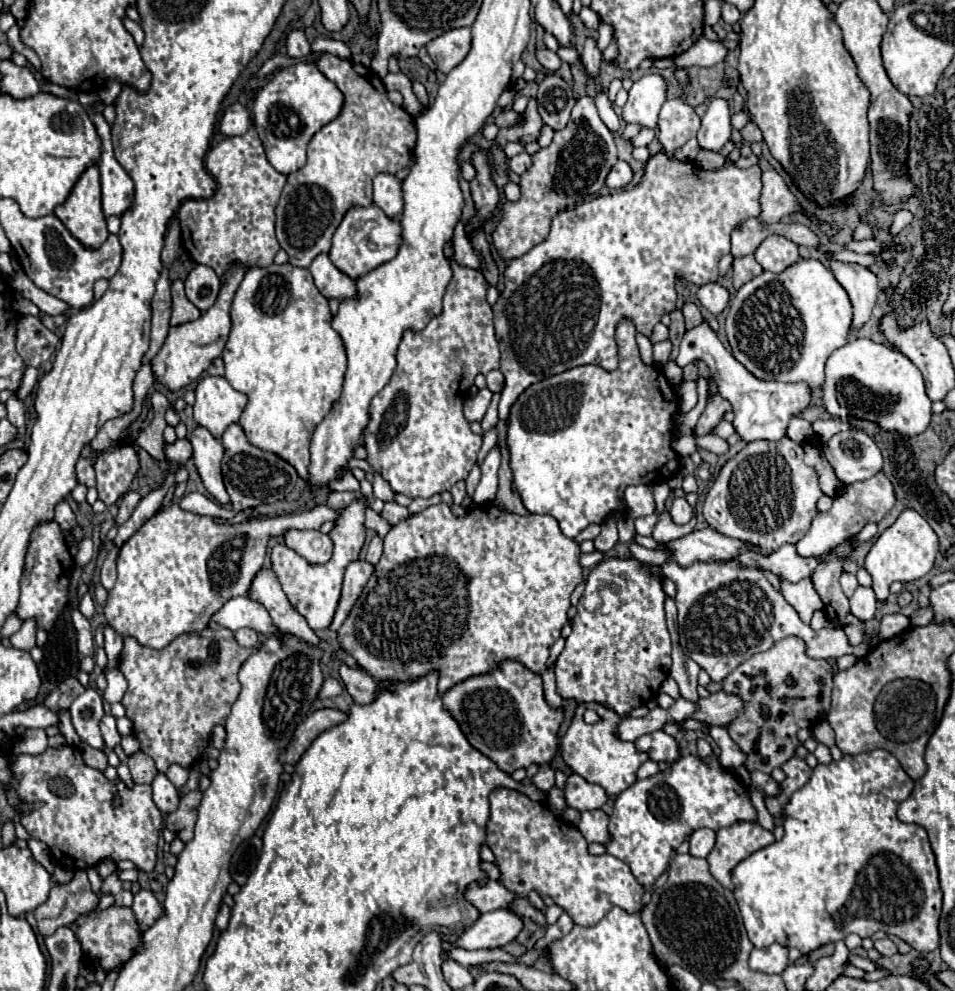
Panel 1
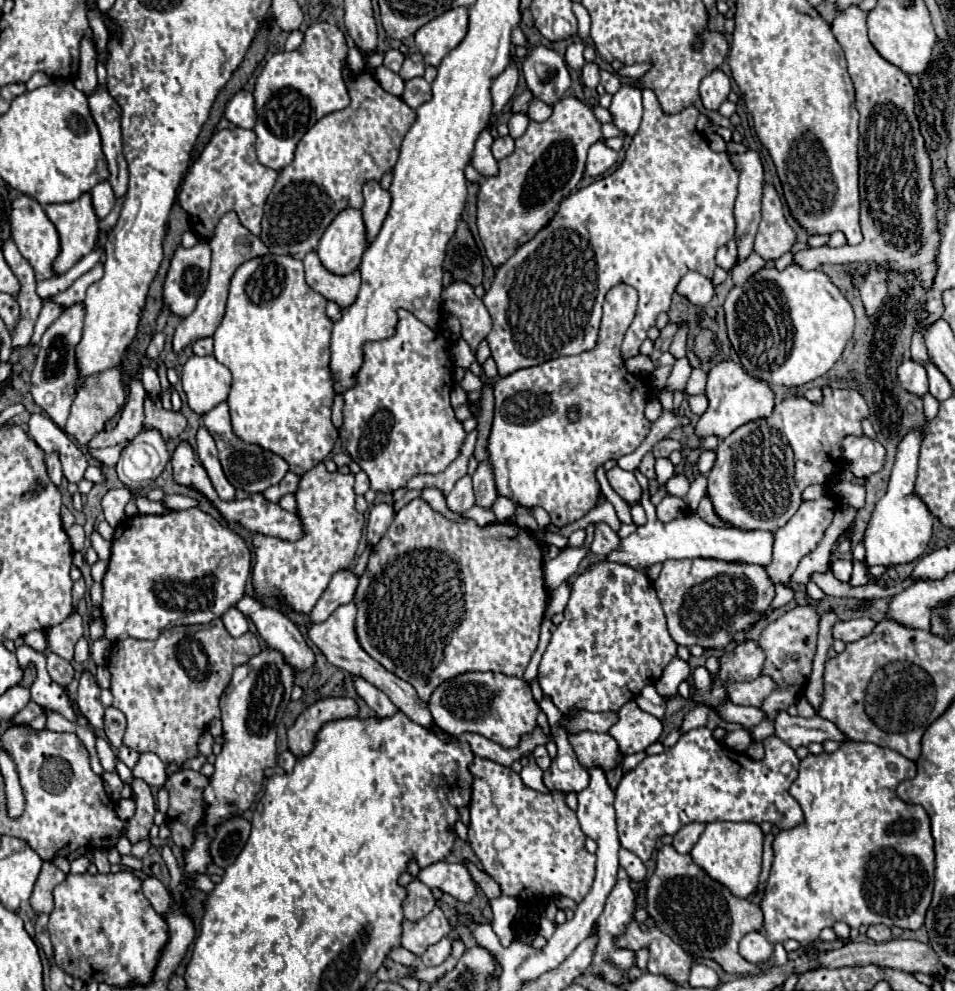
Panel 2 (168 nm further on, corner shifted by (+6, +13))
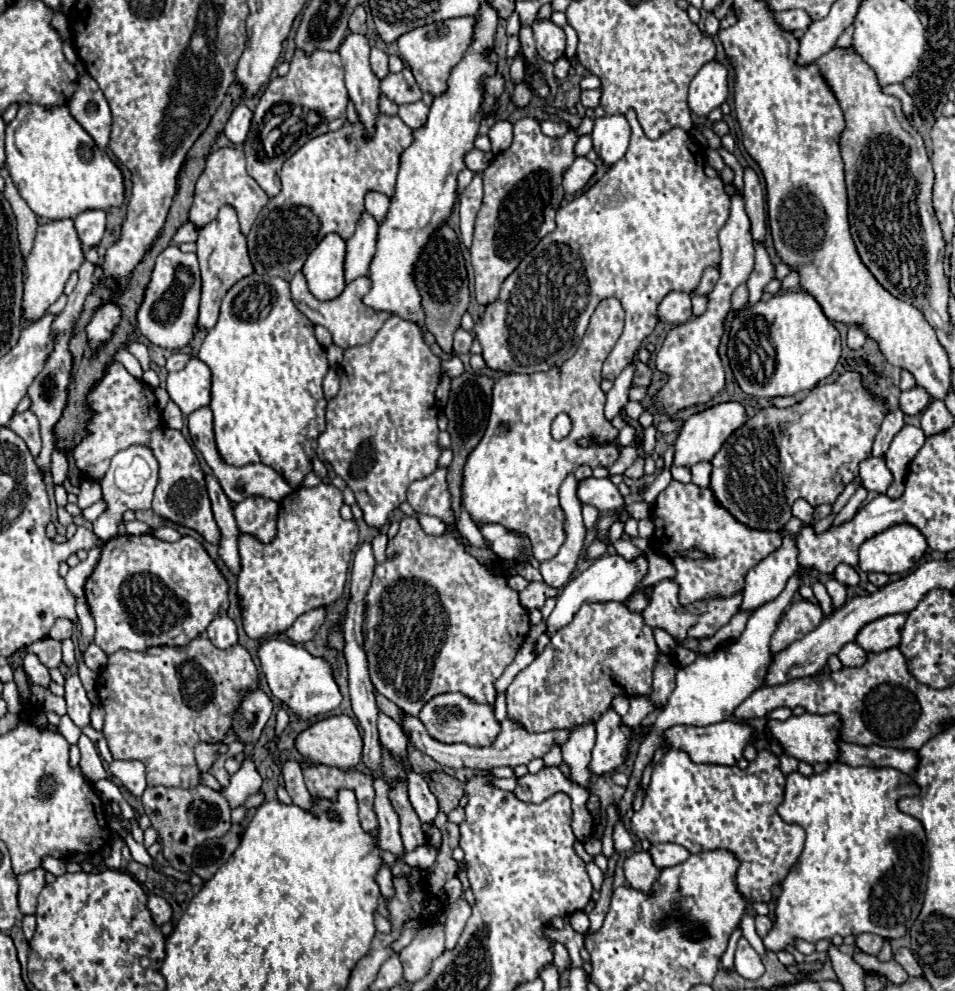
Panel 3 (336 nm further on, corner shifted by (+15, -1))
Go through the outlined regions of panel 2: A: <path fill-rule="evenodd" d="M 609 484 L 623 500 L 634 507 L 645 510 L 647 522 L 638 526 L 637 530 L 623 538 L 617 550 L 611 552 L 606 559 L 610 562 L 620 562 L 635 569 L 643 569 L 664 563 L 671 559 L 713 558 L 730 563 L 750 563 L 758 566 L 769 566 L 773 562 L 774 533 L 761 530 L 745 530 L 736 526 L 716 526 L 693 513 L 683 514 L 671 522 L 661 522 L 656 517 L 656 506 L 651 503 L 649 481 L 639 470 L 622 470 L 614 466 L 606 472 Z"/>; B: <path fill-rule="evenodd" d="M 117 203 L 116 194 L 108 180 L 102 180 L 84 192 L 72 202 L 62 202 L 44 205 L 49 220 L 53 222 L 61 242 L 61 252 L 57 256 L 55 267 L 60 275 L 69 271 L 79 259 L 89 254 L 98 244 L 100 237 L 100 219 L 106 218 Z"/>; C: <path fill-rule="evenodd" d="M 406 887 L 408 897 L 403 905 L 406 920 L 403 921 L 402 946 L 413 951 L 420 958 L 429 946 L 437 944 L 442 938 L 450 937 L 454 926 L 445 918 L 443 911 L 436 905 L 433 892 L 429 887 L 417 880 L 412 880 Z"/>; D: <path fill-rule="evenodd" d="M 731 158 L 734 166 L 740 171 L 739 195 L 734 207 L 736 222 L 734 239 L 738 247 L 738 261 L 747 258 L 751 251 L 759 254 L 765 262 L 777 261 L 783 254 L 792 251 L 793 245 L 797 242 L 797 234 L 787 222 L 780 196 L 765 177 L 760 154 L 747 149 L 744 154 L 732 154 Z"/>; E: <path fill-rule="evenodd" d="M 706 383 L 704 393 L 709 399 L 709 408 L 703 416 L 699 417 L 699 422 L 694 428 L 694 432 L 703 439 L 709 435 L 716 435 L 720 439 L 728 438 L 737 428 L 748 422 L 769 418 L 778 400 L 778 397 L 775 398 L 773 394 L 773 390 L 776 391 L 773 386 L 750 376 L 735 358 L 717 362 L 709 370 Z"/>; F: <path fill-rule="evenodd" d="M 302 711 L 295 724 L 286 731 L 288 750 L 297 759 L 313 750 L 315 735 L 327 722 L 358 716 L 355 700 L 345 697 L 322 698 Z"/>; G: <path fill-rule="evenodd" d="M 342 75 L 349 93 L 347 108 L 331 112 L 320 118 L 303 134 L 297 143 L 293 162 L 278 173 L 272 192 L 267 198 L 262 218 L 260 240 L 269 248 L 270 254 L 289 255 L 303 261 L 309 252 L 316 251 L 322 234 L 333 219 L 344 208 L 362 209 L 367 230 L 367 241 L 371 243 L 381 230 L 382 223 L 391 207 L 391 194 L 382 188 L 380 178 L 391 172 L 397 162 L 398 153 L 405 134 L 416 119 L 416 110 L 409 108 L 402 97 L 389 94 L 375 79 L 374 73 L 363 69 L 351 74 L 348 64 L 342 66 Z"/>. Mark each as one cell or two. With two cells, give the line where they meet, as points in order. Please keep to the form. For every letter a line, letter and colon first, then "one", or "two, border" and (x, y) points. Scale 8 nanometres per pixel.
A: two, border (634, 471), (634, 476), (641, 489), (639, 505)
B: two, border (90, 191), (92, 207), (99, 219)
C: two, border (436, 905), (414, 923), (406, 920)
D: two, border (767, 182), (762, 191), (761, 218), (753, 240), (754, 250)
E: one
F: one
G: two, border (379, 181), (374, 178), (369, 179), (361, 187), (363, 196), (362, 208)

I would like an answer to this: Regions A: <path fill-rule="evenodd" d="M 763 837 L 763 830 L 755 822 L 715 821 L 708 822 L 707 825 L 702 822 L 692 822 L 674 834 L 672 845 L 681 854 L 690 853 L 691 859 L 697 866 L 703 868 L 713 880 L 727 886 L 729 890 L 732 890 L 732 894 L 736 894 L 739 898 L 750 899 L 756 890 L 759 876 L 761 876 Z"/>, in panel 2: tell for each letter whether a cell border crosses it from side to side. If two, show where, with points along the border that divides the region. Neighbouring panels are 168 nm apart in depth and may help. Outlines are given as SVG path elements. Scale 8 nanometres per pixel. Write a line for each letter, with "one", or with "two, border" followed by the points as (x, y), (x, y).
A: two, border (706, 825), (698, 839), (690, 852)

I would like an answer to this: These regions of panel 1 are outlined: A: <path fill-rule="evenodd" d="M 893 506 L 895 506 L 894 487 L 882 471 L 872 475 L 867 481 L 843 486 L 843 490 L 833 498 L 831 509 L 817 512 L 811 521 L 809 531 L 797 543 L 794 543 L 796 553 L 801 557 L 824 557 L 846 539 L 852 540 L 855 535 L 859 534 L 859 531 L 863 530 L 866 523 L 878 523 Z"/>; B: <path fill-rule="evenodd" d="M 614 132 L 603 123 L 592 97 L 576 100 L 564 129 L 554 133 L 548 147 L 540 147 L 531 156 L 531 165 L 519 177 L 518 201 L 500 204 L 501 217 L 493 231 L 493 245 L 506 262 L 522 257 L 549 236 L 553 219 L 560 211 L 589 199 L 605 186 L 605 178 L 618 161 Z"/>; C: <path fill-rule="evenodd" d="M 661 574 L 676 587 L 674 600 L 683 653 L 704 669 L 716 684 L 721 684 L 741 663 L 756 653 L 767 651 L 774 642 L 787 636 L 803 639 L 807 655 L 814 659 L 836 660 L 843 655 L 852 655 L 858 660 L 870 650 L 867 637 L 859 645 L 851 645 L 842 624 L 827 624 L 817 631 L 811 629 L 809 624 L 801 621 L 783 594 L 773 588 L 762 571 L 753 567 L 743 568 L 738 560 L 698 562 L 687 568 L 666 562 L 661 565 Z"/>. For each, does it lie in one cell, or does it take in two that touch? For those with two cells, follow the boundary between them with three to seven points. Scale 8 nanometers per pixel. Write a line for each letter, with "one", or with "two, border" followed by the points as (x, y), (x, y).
A: one
B: one
C: one

